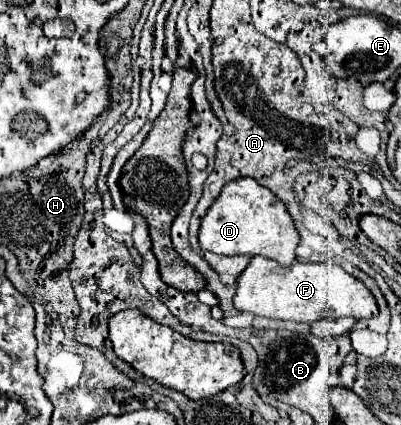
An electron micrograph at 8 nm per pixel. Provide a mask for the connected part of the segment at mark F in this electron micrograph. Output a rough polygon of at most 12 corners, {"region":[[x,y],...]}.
{"region":[[252,257],[234,307],[314,323],[372,317],[372,293],[340,265]]}

